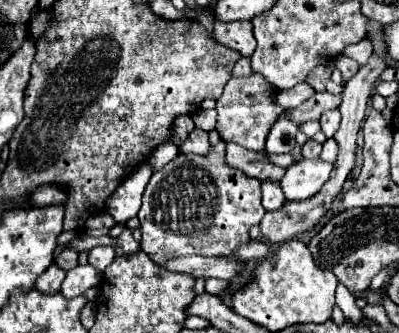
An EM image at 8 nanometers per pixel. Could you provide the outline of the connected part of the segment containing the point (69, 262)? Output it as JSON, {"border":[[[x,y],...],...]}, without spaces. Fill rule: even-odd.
{"border":[[[64,248],[64,250],[56,256],[54,264],[56,264],[58,268],[62,268],[64,272],[68,272],[68,270],[72,270],[72,268],[78,264],[78,252]]]}

